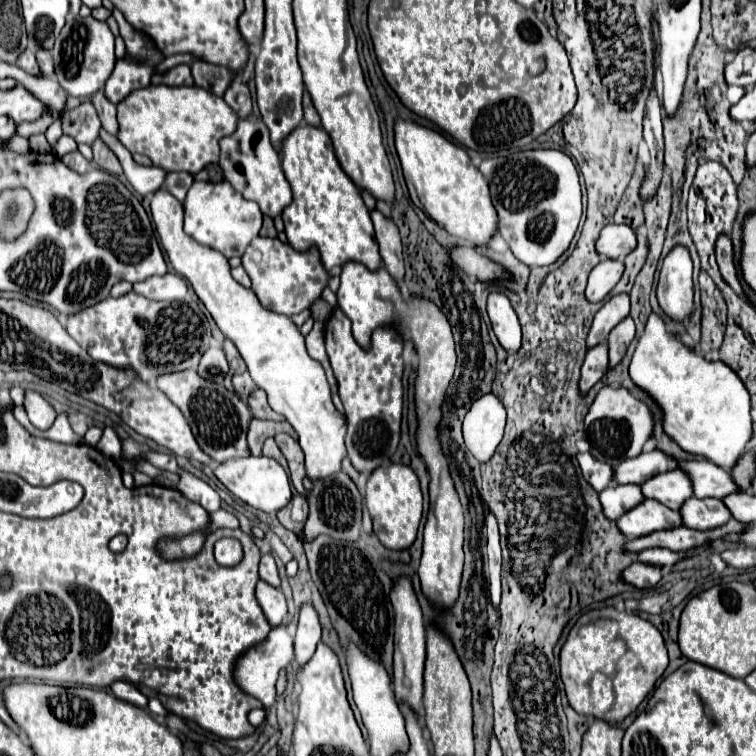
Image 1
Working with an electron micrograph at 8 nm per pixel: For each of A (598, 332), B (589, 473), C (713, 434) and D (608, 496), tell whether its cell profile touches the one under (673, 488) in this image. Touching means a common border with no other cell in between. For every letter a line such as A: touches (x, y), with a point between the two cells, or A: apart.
A: apart
B: apart
C: apart
D: touches (641, 492)

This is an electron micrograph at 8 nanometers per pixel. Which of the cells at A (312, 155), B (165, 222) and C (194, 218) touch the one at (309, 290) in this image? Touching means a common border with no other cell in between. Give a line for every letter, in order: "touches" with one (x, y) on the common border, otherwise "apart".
A: touches (317, 252)
B: touches (267, 307)
C: touches (248, 245)

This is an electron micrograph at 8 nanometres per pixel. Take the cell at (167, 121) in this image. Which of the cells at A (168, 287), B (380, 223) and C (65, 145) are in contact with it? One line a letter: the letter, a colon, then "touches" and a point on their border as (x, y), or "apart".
A: apart
B: apart
C: apart

